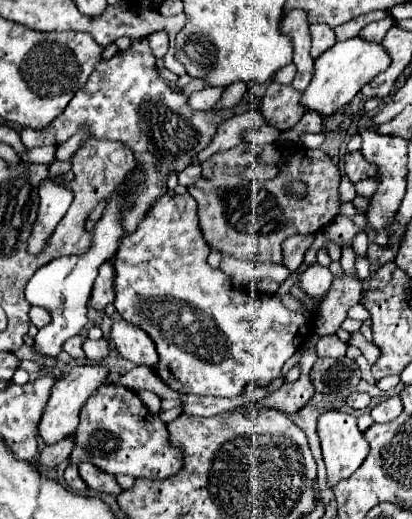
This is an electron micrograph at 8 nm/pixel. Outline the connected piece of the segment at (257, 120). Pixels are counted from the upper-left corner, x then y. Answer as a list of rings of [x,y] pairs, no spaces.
[[[249,110],[245,114],[239,114],[239,116],[233,116],[233,118],[225,120],[217,128],[217,134],[215,134],[213,142],[197,155],[199,162],[206,161],[219,150],[229,150],[229,148],[237,146],[241,142],[241,132],[243,130],[261,128],[261,126],[265,126],[265,122],[263,122],[263,116],[257,110]]]

